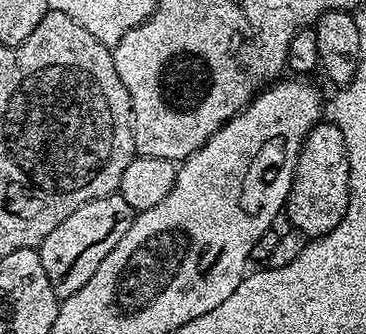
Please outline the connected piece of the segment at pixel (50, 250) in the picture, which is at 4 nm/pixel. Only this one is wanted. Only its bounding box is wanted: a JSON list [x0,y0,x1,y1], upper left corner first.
[37,193,136,300]

